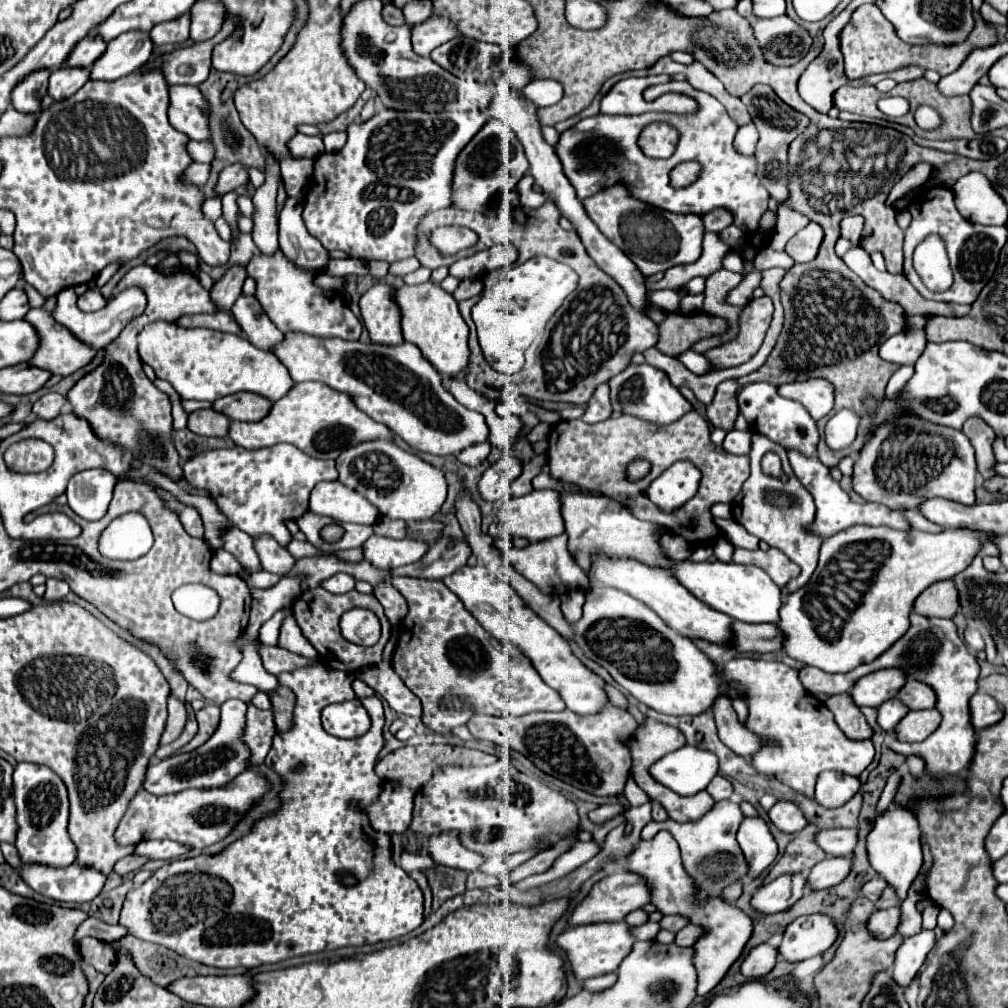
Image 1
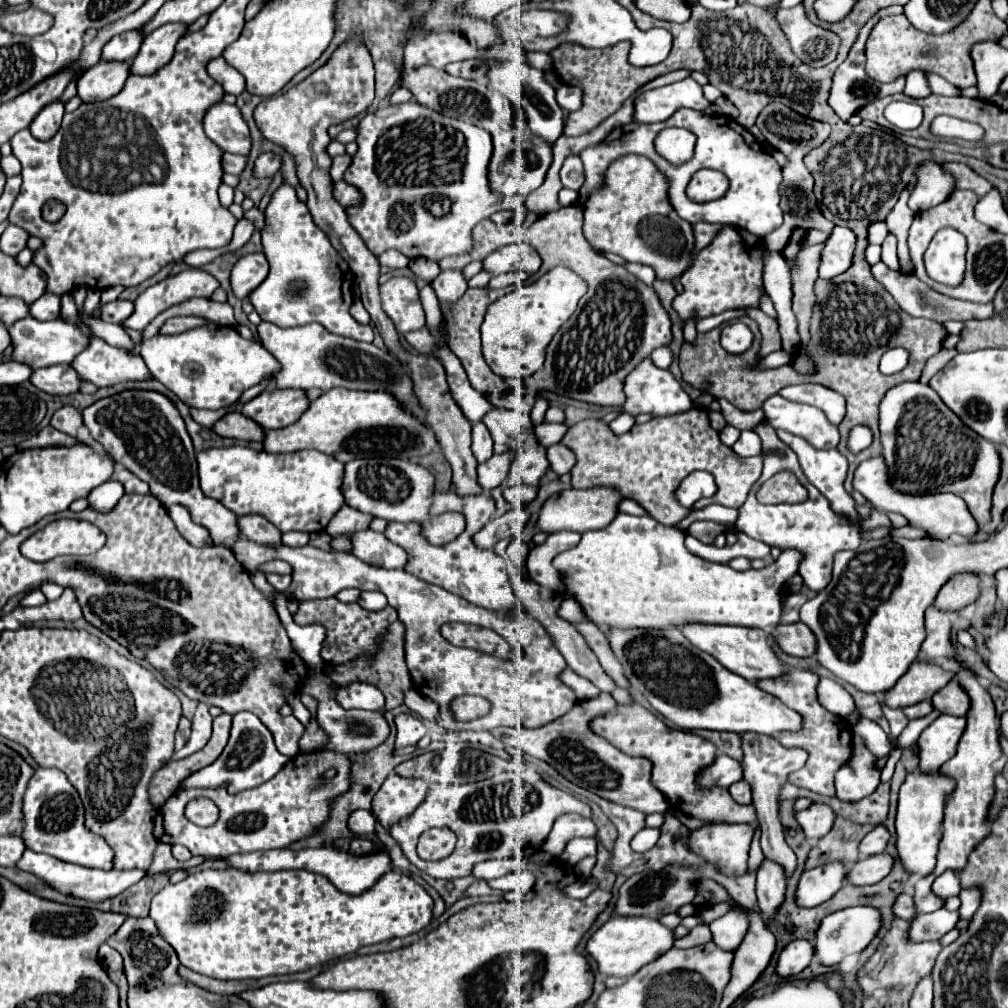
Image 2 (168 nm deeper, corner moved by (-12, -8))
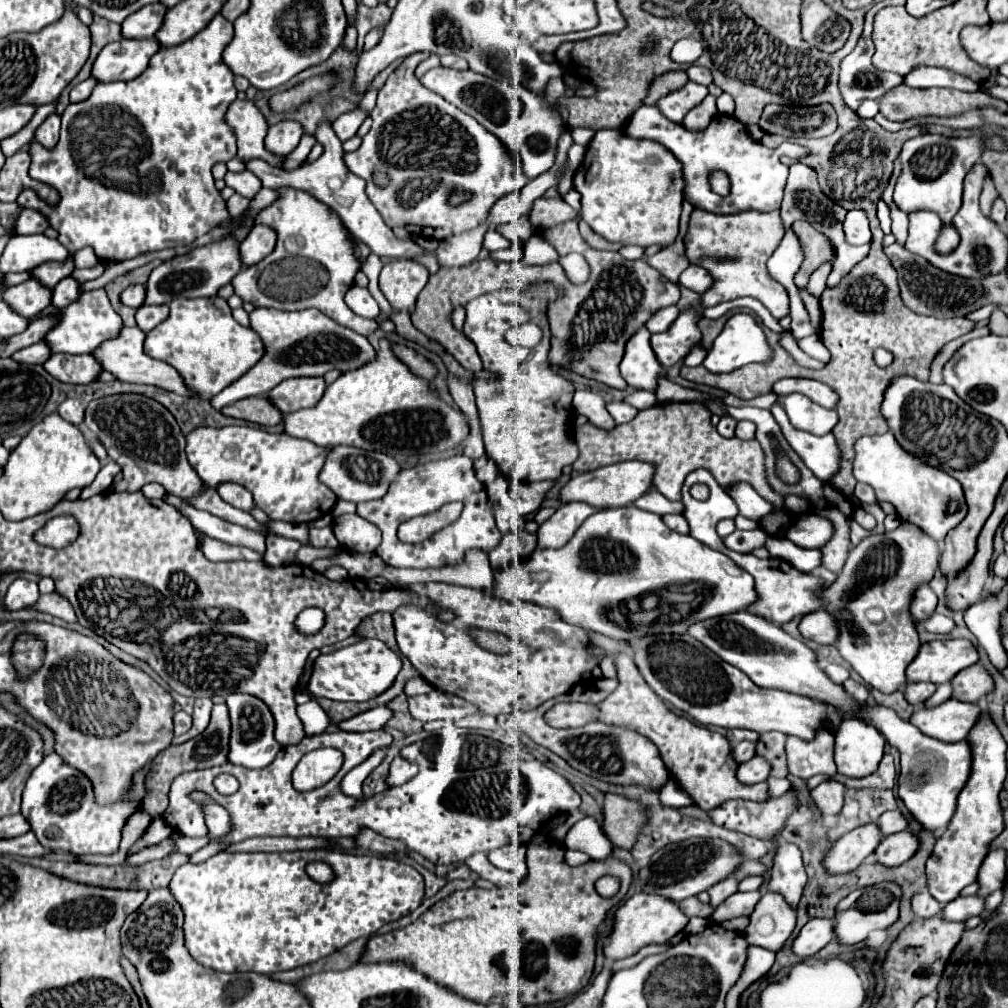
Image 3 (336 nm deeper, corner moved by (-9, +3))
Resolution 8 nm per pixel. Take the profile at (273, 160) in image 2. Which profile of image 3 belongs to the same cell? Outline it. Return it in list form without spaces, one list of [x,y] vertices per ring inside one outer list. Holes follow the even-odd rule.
[[[287,119],[269,127],[265,147],[275,155],[289,155],[303,135],[303,125],[295,119]]]

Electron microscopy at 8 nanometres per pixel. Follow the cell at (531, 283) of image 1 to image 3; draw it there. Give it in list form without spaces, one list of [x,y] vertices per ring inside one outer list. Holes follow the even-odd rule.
[[[552,283],[538,284],[523,291],[523,295],[495,291],[479,295],[465,305],[467,317],[463,333],[475,343],[483,369],[497,375],[495,379],[473,381],[485,453],[495,461],[501,475],[513,481],[557,479],[563,467],[573,465],[579,457],[571,429],[571,397],[575,385],[553,371],[549,361],[551,329],[547,307],[560,296],[560,290]],[[523,323],[537,323],[543,331],[543,339],[531,349],[515,347],[505,339],[511,327],[521,327]]]

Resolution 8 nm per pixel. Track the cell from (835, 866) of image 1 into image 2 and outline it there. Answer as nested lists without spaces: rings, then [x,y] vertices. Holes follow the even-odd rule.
[[[876,854],[864,860],[858,860],[848,872],[846,882],[852,886],[870,886],[880,882],[892,868],[894,858],[888,854]]]

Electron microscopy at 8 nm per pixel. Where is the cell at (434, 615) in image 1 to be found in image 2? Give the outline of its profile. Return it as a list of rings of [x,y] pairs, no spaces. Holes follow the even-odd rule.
[[[236,542],[236,546],[232,548],[232,552],[236,554],[238,562],[248,570],[248,572],[256,572],[256,566],[262,562],[268,562],[272,558],[280,558],[284,562],[288,562],[292,566],[292,582],[283,594],[286,600],[316,600],[316,598],[330,598],[336,596],[340,590],[344,588],[358,588],[358,590],[380,590],[386,598],[388,604],[394,606],[398,610],[398,618],[406,624],[406,664],[410,670],[412,680],[416,682],[414,688],[430,698],[432,702],[436,702],[440,706],[440,714],[436,718],[436,722],[450,730],[450,732],[460,732],[460,730],[492,730],[498,726],[524,726],[524,728],[538,728],[544,726],[564,714],[568,714],[572,710],[572,706],[576,704],[576,696],[572,694],[572,690],[568,690],[560,680],[558,674],[560,670],[566,668],[566,662],[562,658],[562,654],[556,650],[552,638],[548,636],[548,632],[542,628],[542,624],[534,618],[530,618],[526,612],[516,614],[516,616],[504,616],[504,614],[488,614],[488,610],[480,610],[478,606],[472,606],[470,602],[464,602],[464,598],[442,590],[436,584],[428,584],[420,578],[416,578],[410,572],[404,570],[386,570],[380,566],[372,566],[362,562],[360,558],[352,556],[352,554],[336,554],[336,552],[326,552],[314,546],[304,546],[304,548],[290,548],[290,546],[280,546],[280,550],[268,550],[266,546],[256,546],[256,542]],[[448,622],[464,622],[464,624],[478,624],[484,628],[494,630],[496,634],[500,634],[502,638],[508,640],[510,646],[520,646],[522,648],[522,656],[516,660],[502,660],[502,658],[494,658],[490,654],[484,654],[480,650],[474,648],[462,648],[462,646],[454,646],[450,644],[442,634],[440,628],[442,624]],[[462,694],[476,694],[476,696],[484,696],[492,702],[492,710],[488,716],[472,720],[472,722],[456,722],[452,720],[450,714],[450,700],[458,698]]]

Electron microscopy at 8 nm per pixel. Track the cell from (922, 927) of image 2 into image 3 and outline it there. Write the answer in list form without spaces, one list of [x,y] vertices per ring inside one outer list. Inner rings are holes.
[[[959,897],[953,903],[949,903],[943,911],[943,919],[953,919],[953,921],[965,921],[969,917],[981,915],[985,911],[985,897]]]

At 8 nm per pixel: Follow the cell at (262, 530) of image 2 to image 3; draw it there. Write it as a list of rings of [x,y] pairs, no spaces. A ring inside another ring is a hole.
[[[221,483],[217,487],[217,493],[219,493],[219,497],[223,501],[227,501],[233,507],[239,507],[239,509],[245,509],[245,511],[255,507],[249,491],[243,485],[239,485],[239,483]]]

